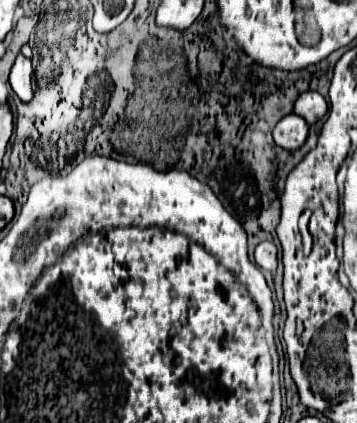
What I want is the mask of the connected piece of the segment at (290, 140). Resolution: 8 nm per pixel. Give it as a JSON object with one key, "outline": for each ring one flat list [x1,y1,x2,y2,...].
{"outline":[[290,113,276,123,276,127,272,129,272,137,274,137,274,143,280,145,282,149,294,151,306,141,308,125,302,117,296,117,296,113]]}

